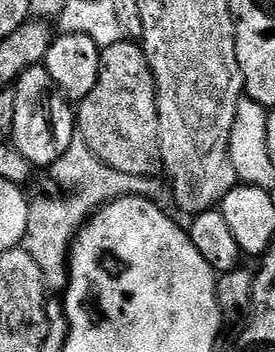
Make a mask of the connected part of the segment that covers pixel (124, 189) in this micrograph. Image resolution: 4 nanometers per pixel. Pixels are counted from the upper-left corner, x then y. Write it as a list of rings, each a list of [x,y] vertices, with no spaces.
[[[77,136],[72,140],[72,144],[68,144],[68,152],[64,152],[64,156],[54,162],[52,173],[55,180],[66,189],[66,195],[63,198],[38,198],[30,202],[24,248],[28,256],[32,256],[32,260],[36,260],[36,265],[40,267],[40,276],[47,291],[58,296],[65,291],[68,281],[70,248],[86,219],[101,210],[107,202],[115,202],[118,198],[157,199],[159,179],[116,172],[116,168],[99,160],[84,139]]]

